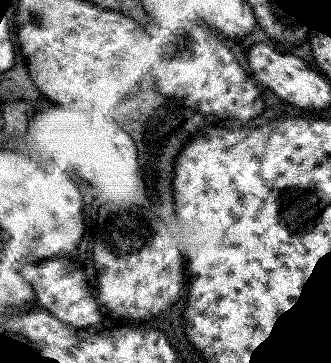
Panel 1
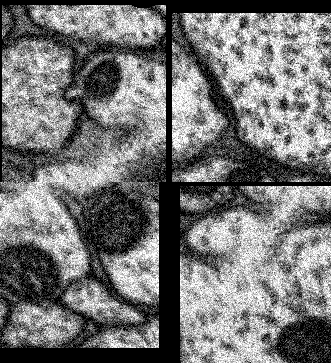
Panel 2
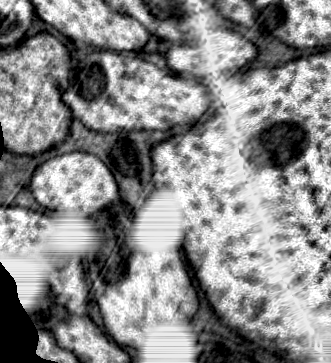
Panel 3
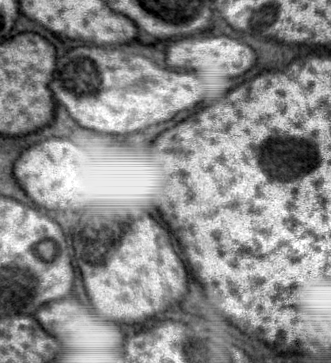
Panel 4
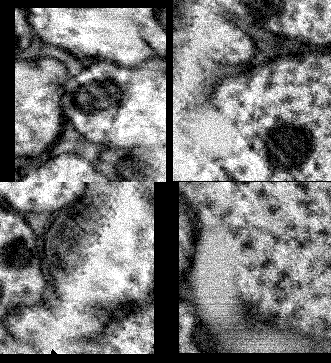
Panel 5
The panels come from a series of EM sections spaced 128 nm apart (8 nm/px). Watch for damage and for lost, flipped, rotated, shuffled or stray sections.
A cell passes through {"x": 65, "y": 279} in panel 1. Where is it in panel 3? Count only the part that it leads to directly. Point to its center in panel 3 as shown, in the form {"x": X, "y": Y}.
{"x": 81, "y": 335}

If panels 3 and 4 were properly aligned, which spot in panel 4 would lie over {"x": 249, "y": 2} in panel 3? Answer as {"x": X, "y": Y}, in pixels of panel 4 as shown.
{"x": 252, "y": 4}

